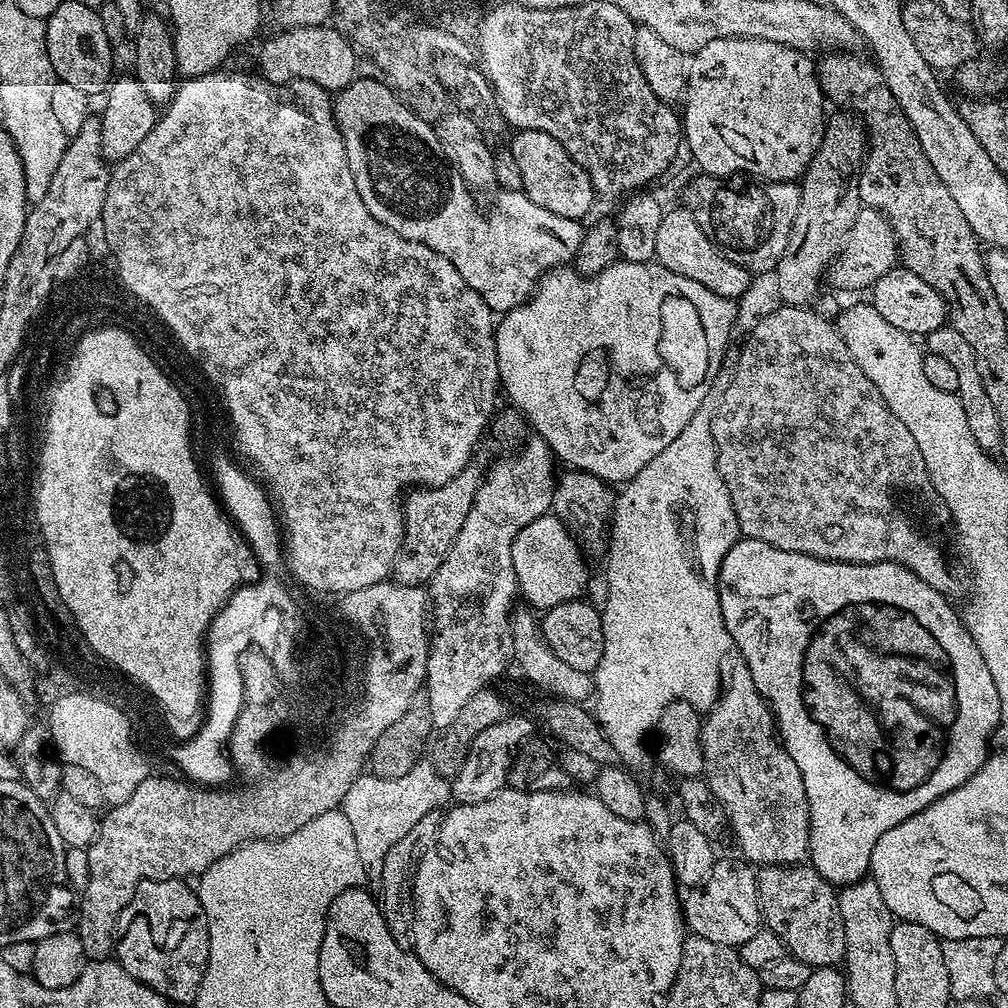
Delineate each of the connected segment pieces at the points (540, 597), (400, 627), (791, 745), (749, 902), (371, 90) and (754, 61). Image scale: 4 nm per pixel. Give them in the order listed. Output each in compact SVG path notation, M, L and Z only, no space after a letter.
M555 514L539 516L514 538L512 565L516 575L516 587L519 595L523 599L525 596L533 609L547 610L571 600L581 599L585 595L588 564L584 561L579 547L581 548L581 545L570 531L569 525Z
M386 579L380 584L347 593L341 600L344 600L340 604L344 611L343 619L353 629L368 633L378 640L378 647L369 665L368 704L364 704L360 720L352 720L352 724L348 724L348 728L336 736L336 744L332 744L328 752L300 756L300 760L292 760L292 764L288 764L288 760L284 760L284 764L276 764L276 760L268 760L268 756L260 756L260 752L240 752L240 766L234 770L240 778L240 788L197 786L184 778L175 780L172 776L150 774L138 786L138 790L126 798L126 802L111 805L99 821L94 842L86 849L88 885L84 892L82 888L82 899L78 904L78 933L85 957L98 961L113 951L118 918L130 898L134 898L134 890L142 881L195 877L218 862L218 858L251 840L277 840L286 834L294 834L294 830L302 830L302 826L306 826L306 822L314 822L318 814L337 811L346 798L344 789L348 788L352 777L356 775L356 769L360 768L365 752L372 748L377 733L388 727L388 724L398 722L402 714L413 711L412 699L419 688L421 691L425 687L428 675L430 597L427 591L423 587L415 588Z
M741 538L736 541L734 546L730 546L726 558L722 558L722 566L718 574L716 588L720 591L722 622L730 634L735 651L737 653L740 651L739 659L750 670L750 678L754 678L754 686L764 695L764 699L771 704L772 714L776 718L778 739L790 754L790 758L794 758L794 766L798 766L798 770L802 774L802 786L806 786L806 798L808 799L808 821L810 822L808 860L811 867L816 868L818 874L822 874L822 878L826 878L834 886L853 884L869 875L874 845L878 843L878 838L882 838L882 834L886 834L886 830L894 830L894 826L906 822L906 818L926 810L926 806L930 806L950 790L962 786L962 782L969 780L984 765L984 760L990 751L992 737L996 735L996 729L1000 727L1002 721L1000 719L1000 703L998 702L998 686L994 686L994 678L990 678L990 670L987 669L986 662L982 659L982 650L978 650L974 638L964 627L961 613L957 609L957 613L952 609L951 602L947 600L949 597L943 592L934 590L934 586L922 582L922 578L918 578L918 574L906 570L906 566L895 564L894 562L851 564L850 562L838 562L837 560L823 560L822 558L814 558L810 554L798 554L794 550L778 550L778 546L770 546L770 542L758 542L757 540Z
M743 858L736 860L717 859L710 870L708 880L691 889L683 897L682 911L687 931L694 936L707 938L722 946L739 949L742 942L754 938L762 927L760 915L760 895L756 889L757 869Z
M382 79L353 80L335 93L334 111L336 125L346 146L350 174L354 174L354 186L358 186L362 202L366 202L366 210L370 210L378 222L402 234L402 238L422 242L422 246L430 246L430 250L442 254L442 258L449 260L454 270L466 278L466 286L477 292L493 313L503 314L522 306L532 297L545 274L575 261L576 251L585 234L581 221L562 218L546 210L546 206L538 206L538 202L534 202L523 190L499 193L500 216L492 216L489 220L479 216L472 205L473 193L444 156L435 129L409 108Z
M718 38L714 42L706 42L702 50L698 50L691 57L687 65L688 82L686 85L686 99L682 107L682 140L686 145L686 152L692 155L692 160L697 164L701 173L710 176L735 176L743 174L748 178L759 178L761 180L782 180L785 182L796 182L803 177L804 171L810 166L814 154L824 137L824 126L826 123L826 111L824 103L826 97L820 88L820 77L817 65L813 57L807 52L799 52L797 48L782 46L778 42L770 42L762 38Z

